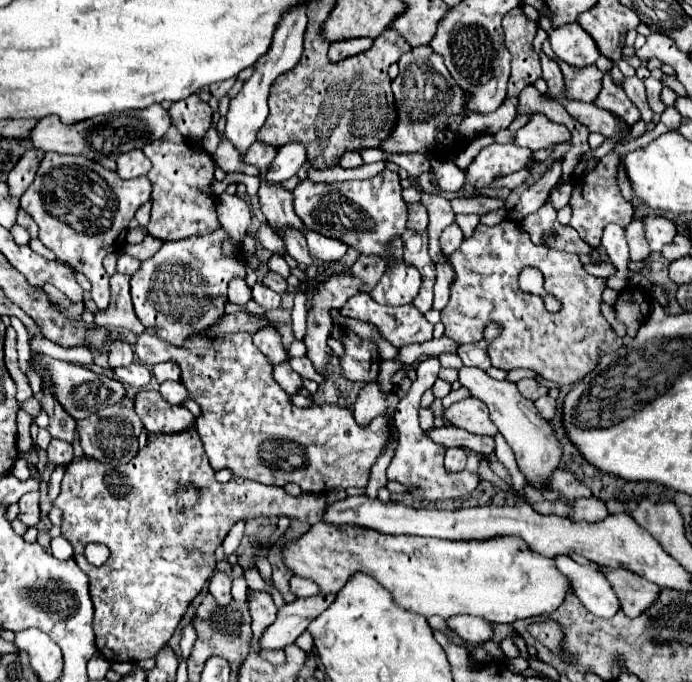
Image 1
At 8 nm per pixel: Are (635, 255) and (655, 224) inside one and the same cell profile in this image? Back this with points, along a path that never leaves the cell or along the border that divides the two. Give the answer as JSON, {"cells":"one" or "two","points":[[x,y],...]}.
{"cells":"two","points":[[640,217],[640,219],[644,222],[644,231],[646,239],[648,240],[649,254],[651,257]]}

